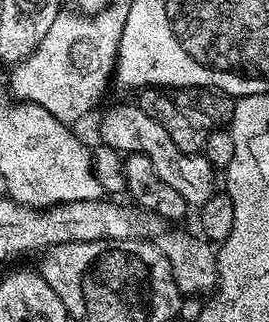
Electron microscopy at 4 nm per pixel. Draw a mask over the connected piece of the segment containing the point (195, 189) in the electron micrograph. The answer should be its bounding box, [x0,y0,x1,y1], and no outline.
[99,102,217,209]

